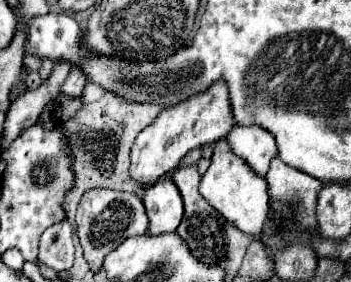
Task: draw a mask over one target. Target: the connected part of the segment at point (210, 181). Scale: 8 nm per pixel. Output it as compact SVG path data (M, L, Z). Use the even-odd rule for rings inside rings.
M219 139L217 143L213 143L211 165L209 165L207 173L201 177L199 193L209 201L211 207L215 207L239 231L243 231L247 235L259 235L263 231L263 225L269 217L267 181L265 181L265 177L261 177L253 169L249 169L243 163L243 159L233 155L227 139Z

